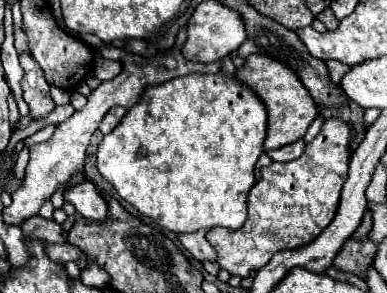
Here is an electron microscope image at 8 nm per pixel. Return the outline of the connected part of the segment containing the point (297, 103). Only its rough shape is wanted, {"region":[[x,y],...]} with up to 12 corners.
{"region":[[248,56],[236,80],[266,106],[264,150],[300,140],[318,114],[288,66]]}

